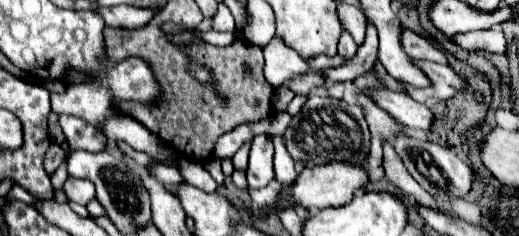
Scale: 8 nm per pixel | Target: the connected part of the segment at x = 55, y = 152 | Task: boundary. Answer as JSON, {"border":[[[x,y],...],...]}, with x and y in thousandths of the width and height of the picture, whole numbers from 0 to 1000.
{"border":[[[100,606],[92,627],[87,669],[85,669],[85,712],[94,742],[106,729],[106,720],[118,699],[123,682],[125,648],[116,614]]]}

